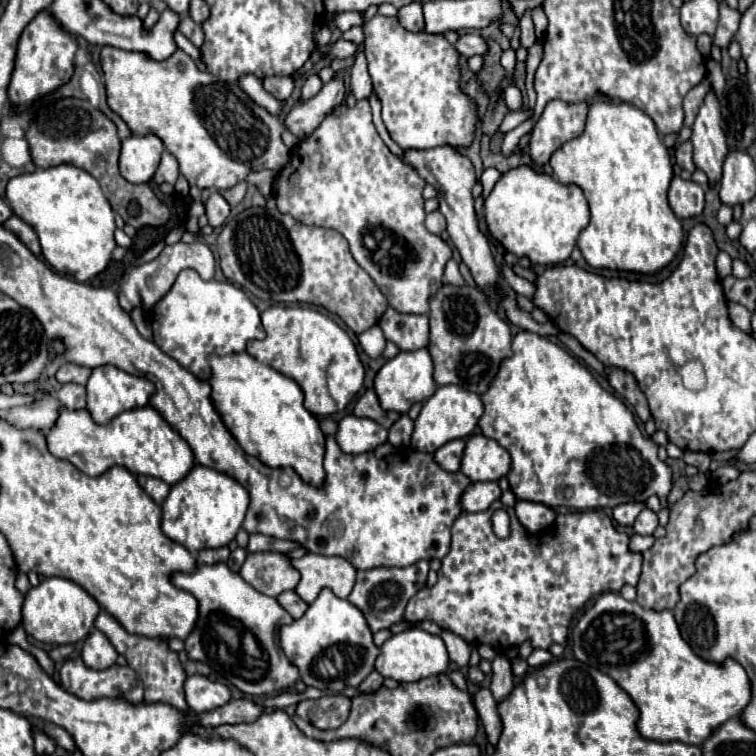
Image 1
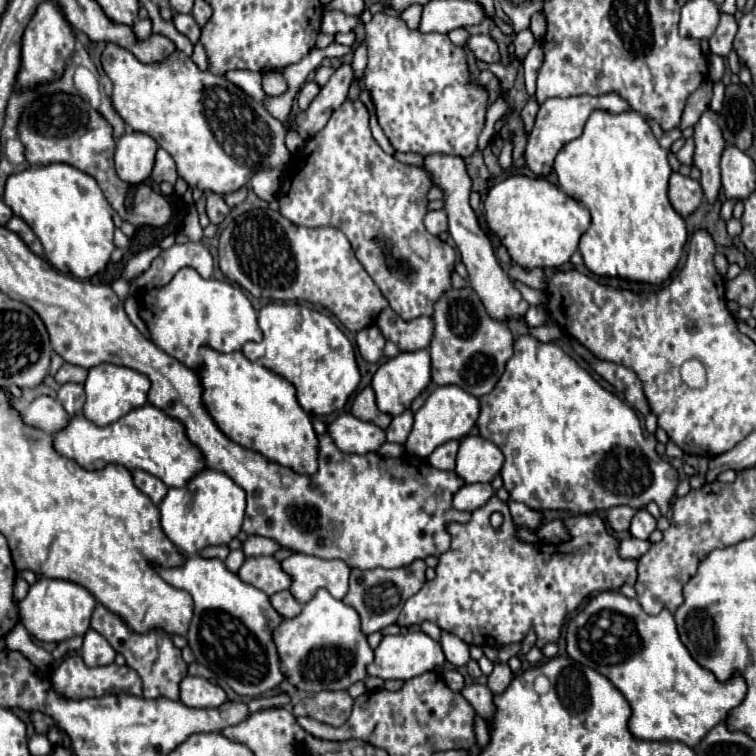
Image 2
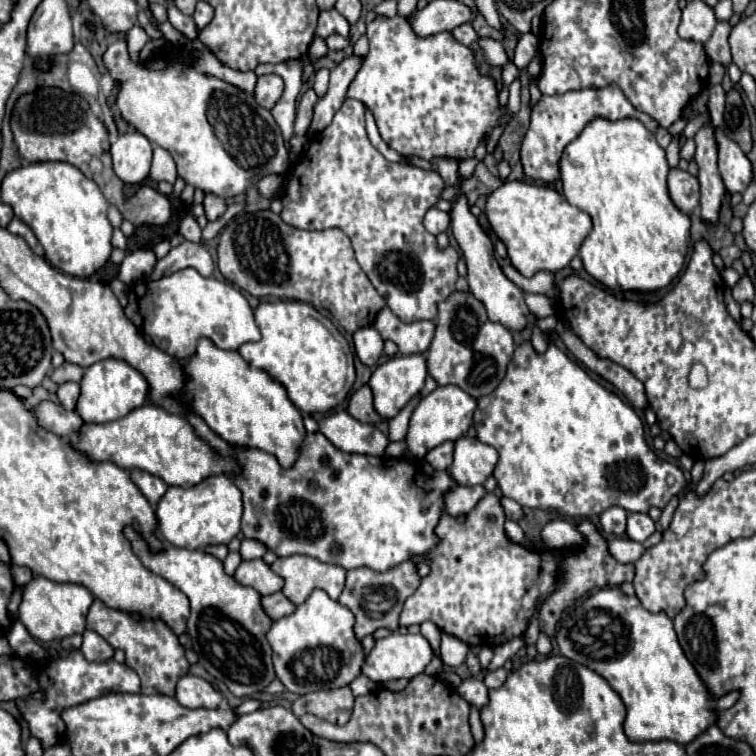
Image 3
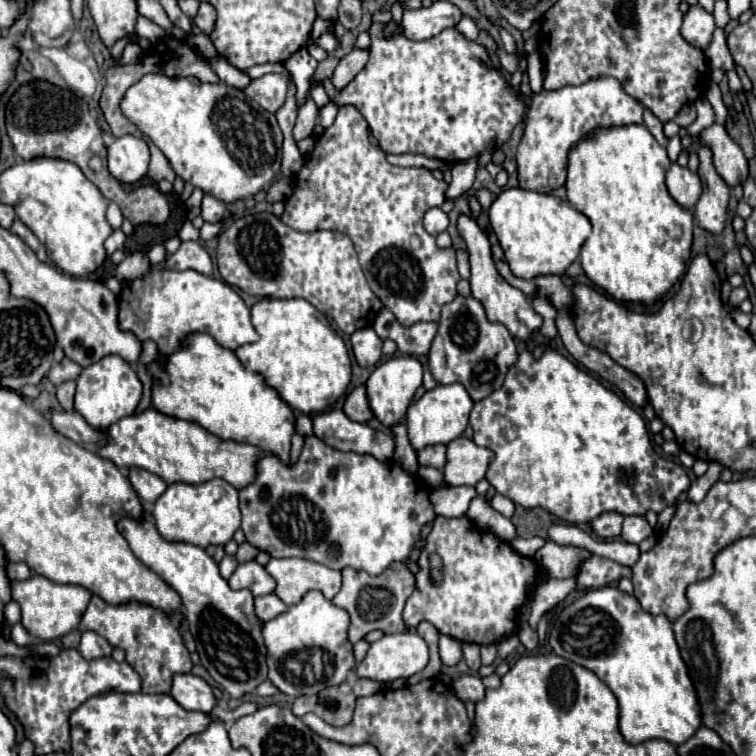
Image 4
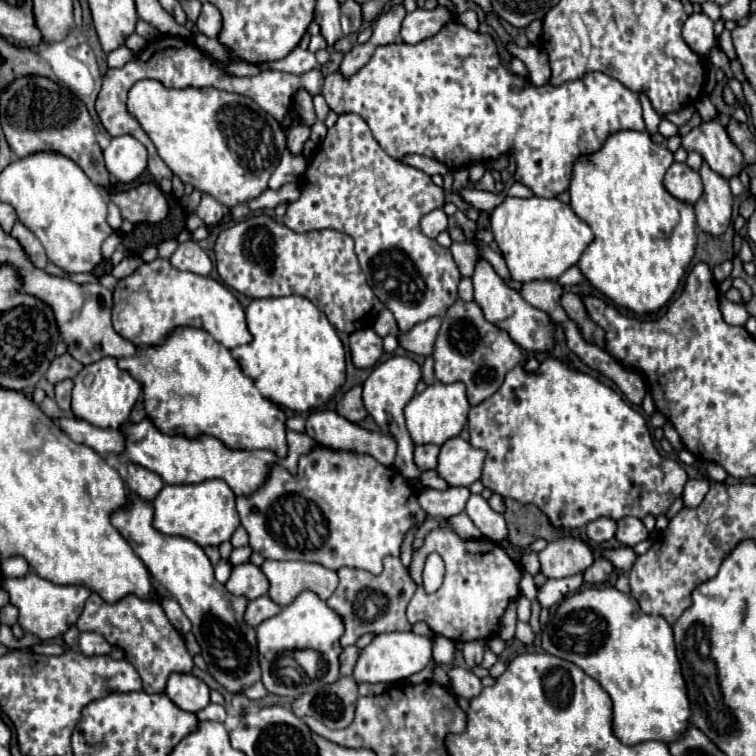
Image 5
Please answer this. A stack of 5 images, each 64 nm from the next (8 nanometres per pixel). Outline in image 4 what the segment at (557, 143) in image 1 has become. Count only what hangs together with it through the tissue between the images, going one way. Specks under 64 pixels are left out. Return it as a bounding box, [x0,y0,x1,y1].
[518,78,644,192]

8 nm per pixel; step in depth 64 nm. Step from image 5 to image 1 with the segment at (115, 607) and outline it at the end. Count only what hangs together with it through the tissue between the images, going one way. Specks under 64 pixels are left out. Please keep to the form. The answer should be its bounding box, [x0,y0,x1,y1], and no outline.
[96,612,190,712]

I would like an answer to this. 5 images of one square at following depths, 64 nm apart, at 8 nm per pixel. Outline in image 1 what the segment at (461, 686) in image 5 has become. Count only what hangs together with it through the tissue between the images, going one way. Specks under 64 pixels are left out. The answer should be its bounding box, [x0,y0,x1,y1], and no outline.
[474,688,502,748]

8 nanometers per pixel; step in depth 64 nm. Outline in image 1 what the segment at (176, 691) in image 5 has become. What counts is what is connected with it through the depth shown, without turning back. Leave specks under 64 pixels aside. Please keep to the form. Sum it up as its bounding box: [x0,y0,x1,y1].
[186,676,232,714]

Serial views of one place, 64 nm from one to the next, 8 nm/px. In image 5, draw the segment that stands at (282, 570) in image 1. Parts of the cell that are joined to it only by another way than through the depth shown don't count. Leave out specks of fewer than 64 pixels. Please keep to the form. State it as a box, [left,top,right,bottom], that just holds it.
[226,562,270,600]

